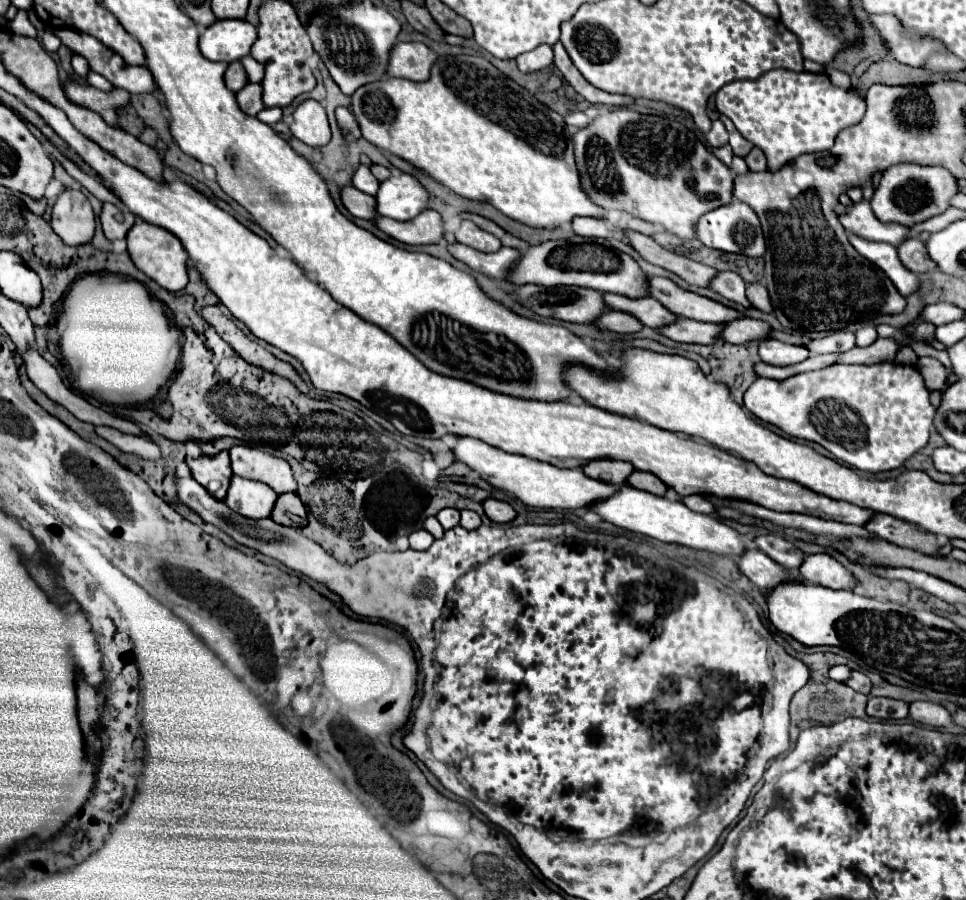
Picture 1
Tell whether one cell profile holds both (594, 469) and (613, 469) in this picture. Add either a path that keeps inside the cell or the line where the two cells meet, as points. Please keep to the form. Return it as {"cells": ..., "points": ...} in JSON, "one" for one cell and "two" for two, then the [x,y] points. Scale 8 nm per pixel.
{"cells":"one","points":[[603,469]]}

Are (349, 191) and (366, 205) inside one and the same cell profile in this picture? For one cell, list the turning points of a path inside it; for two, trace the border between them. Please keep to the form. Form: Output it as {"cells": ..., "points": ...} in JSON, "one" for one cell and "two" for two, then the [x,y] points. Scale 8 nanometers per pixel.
{"cells":"one","points":[[358,199]]}

